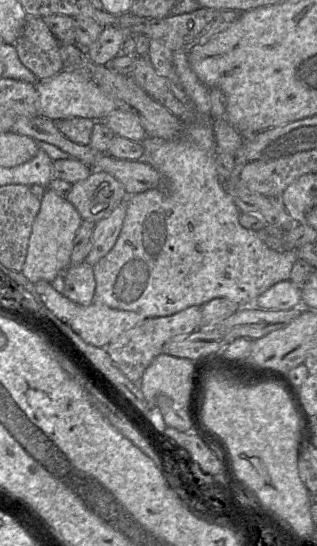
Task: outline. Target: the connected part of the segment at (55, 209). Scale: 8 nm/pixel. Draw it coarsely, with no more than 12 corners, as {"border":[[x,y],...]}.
{"border":[[46,189],[21,271],[52,282],[69,267],[82,221]]}

